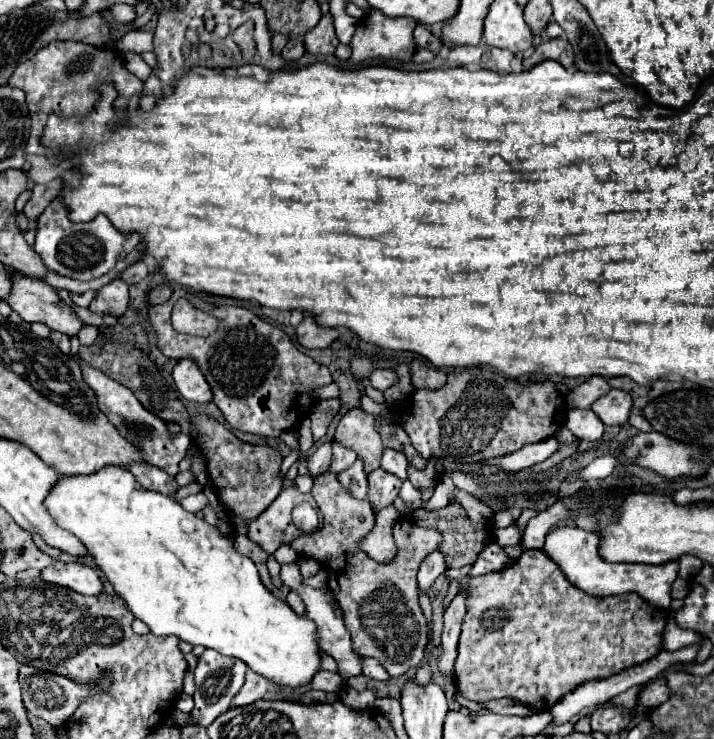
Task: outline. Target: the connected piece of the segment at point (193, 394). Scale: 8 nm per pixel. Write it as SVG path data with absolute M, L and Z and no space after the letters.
M179 360L173 368L173 382L183 398L191 402L209 402L213 398L209 384L193 360Z

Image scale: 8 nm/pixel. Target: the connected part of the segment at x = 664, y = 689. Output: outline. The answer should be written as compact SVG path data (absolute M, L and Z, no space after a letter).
M653 680L641 690L639 700L645 708L653 708L653 706L659 706L659 704L667 702L669 696L671 696L671 690L669 690L667 682L665 680Z

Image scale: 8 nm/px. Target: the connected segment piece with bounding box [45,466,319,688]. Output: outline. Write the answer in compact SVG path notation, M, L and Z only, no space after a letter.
M103 466L99 472L87 476L61 476L45 498L45 508L63 530L69 530L83 542L103 578L153 634L173 634L193 646L201 644L223 656L245 660L253 672L267 676L269 682L291 688L311 682L319 670L315 624L305 616L297 616L287 602L275 598L261 584L255 562L241 556L229 536L223 536L215 526L187 512L173 498L145 490L127 468Z

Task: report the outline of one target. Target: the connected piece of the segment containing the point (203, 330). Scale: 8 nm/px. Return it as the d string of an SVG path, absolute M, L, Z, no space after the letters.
M181 298L173 308L173 328L183 334L209 336L219 328L219 320L209 312L195 308L187 298Z

